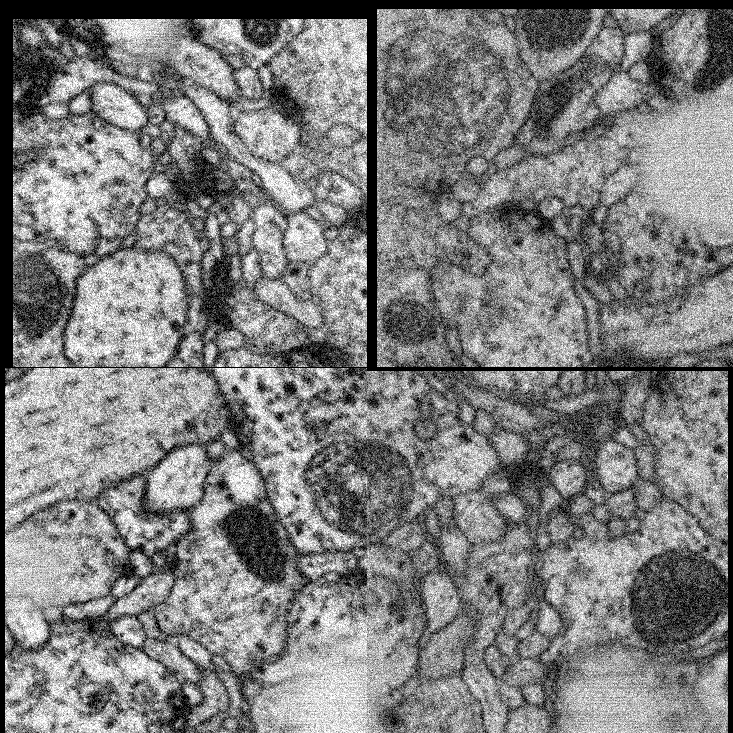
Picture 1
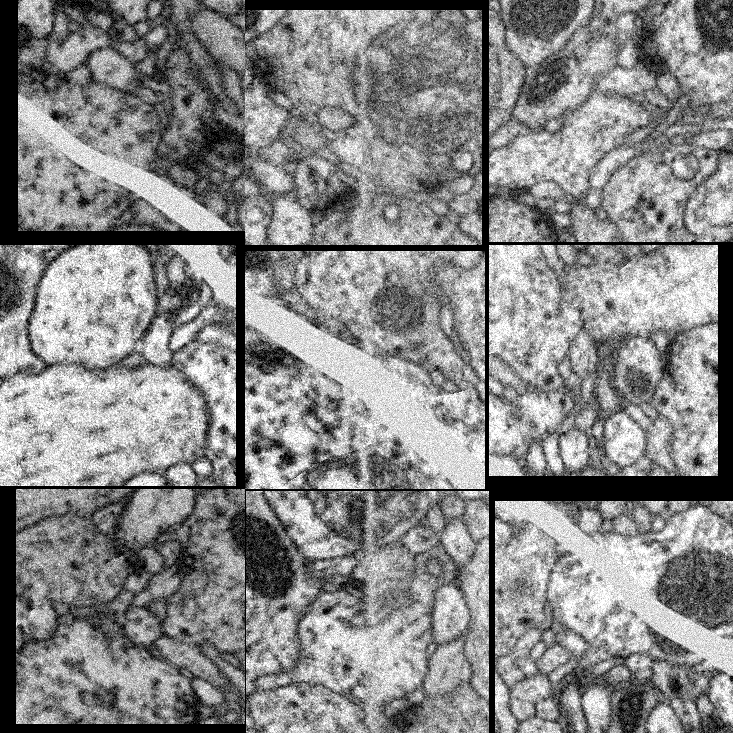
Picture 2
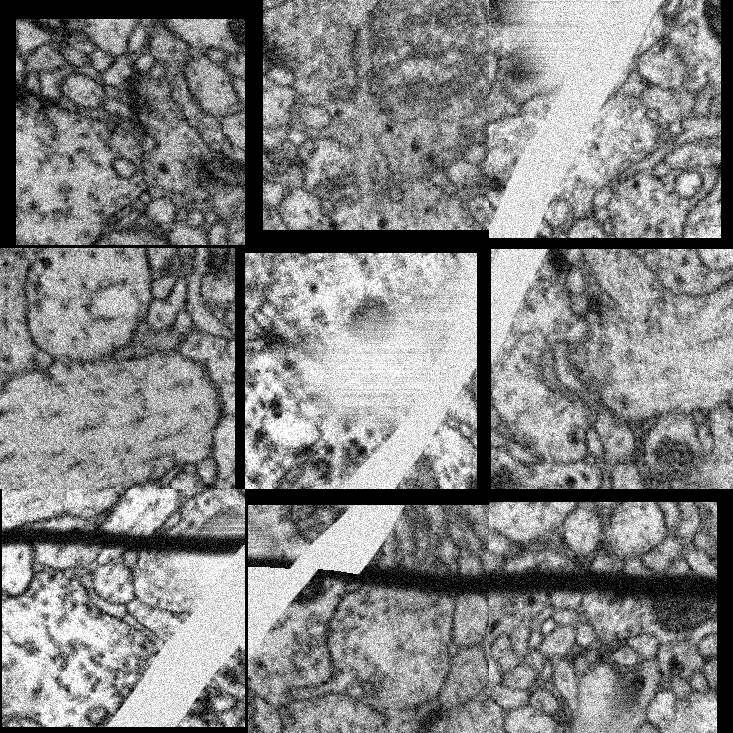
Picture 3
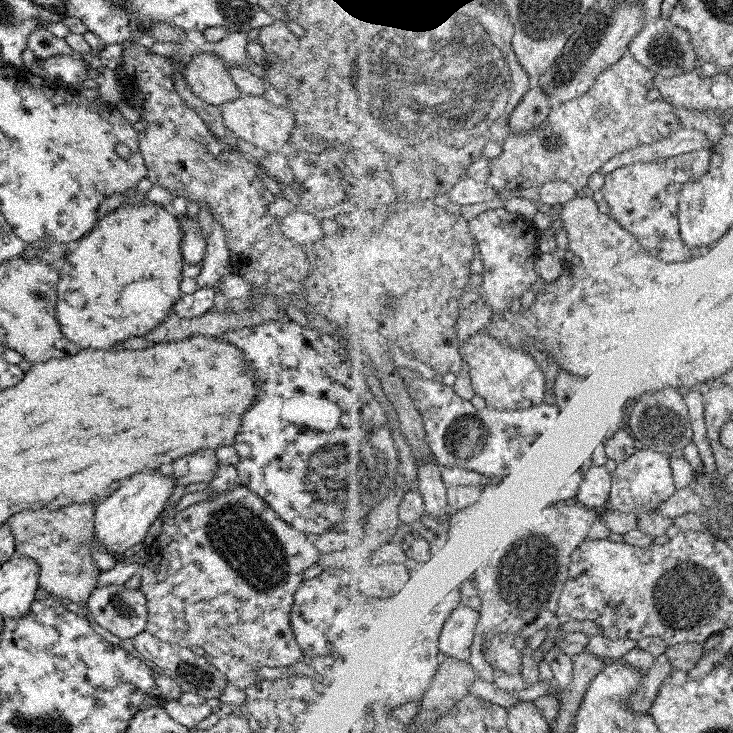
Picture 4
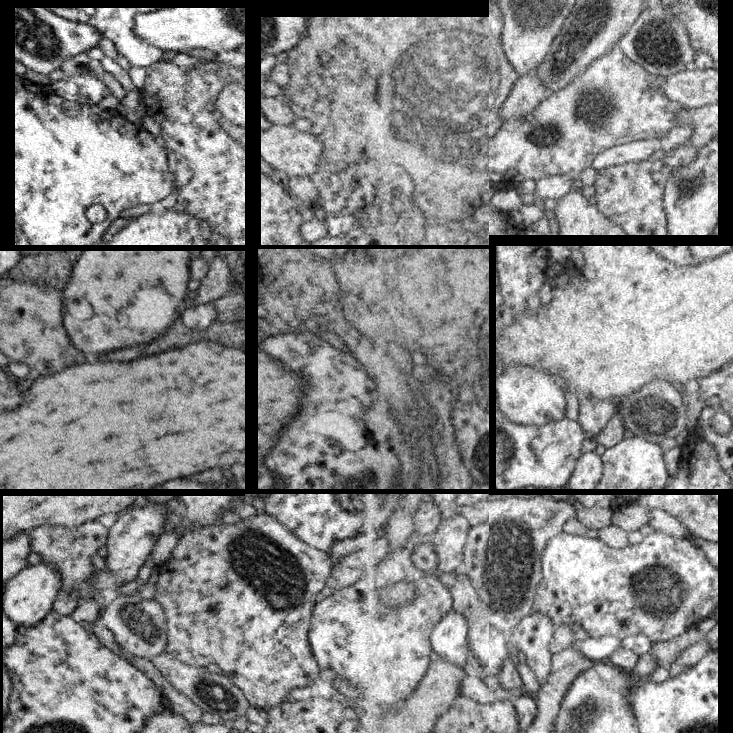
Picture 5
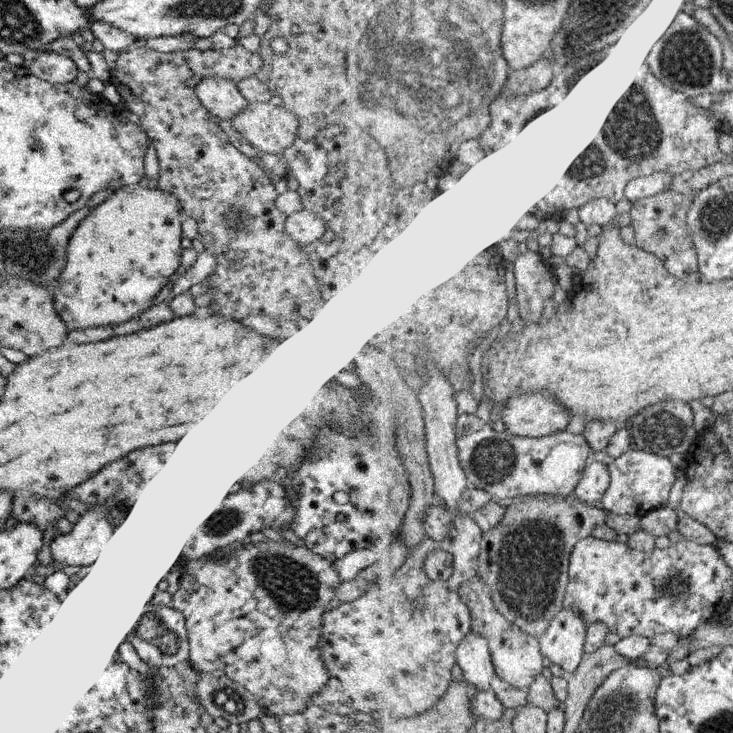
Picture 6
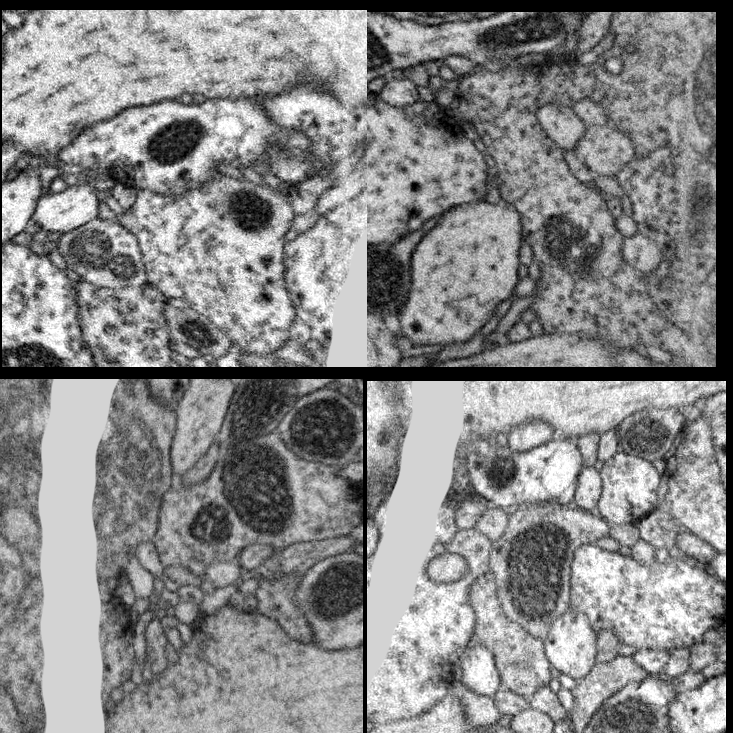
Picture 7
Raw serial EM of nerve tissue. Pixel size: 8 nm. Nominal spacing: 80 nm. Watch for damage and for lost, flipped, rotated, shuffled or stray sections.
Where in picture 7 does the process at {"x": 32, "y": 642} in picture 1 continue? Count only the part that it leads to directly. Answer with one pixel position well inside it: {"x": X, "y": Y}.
{"x": 8, "y": 210}

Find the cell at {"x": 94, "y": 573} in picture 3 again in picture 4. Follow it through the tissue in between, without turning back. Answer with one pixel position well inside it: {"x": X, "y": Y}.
{"x": 123, "y": 612}

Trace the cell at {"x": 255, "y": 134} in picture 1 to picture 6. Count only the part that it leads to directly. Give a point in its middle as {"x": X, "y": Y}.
{"x": 271, "y": 129}

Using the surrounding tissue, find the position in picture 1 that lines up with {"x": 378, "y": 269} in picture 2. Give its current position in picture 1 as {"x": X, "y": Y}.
{"x": 391, "y": 280}

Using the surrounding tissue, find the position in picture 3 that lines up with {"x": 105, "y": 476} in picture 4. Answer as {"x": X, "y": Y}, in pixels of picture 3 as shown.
{"x": 106, "y": 491}

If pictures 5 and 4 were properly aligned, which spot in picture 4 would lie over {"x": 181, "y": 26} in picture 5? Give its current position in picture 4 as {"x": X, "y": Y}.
{"x": 154, "y": 8}

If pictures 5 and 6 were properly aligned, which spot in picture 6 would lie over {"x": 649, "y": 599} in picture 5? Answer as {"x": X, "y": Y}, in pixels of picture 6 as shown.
{"x": 671, "y": 598}

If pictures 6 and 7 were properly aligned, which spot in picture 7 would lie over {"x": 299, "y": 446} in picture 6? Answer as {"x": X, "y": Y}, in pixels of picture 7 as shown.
{"x": 255, "y": 65}

